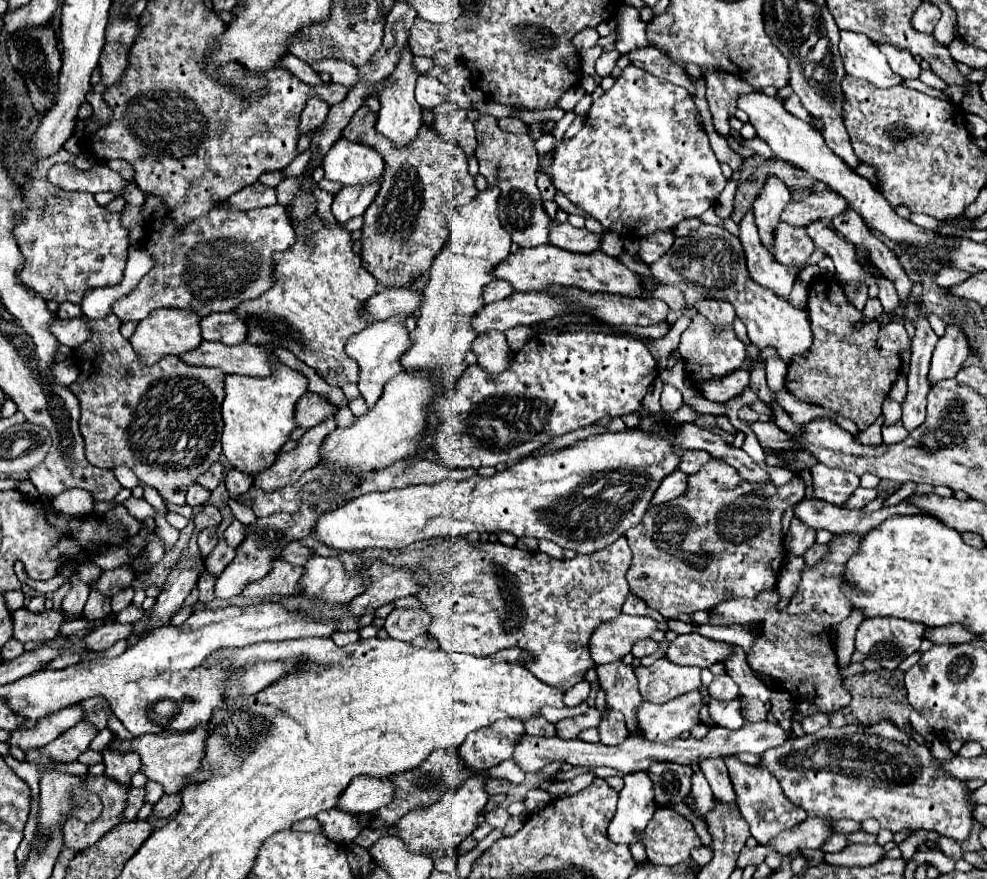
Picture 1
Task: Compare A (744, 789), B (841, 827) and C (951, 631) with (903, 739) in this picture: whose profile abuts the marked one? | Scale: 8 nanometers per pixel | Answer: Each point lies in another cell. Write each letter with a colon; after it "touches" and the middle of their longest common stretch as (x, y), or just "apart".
A: touches (782, 790)
B: touches (846, 818)
C: apart

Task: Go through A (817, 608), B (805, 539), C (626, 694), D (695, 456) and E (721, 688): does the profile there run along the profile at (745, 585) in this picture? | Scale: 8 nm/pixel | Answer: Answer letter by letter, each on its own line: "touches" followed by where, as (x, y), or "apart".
A: touches (742, 596)
B: touches (784, 546)
C: apart
D: touches (700, 468)
E: apart

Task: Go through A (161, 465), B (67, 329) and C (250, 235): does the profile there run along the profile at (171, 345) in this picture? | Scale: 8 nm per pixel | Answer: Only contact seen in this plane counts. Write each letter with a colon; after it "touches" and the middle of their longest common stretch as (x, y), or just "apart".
A: touches (143, 363)
B: apart
C: touches (172, 308)

